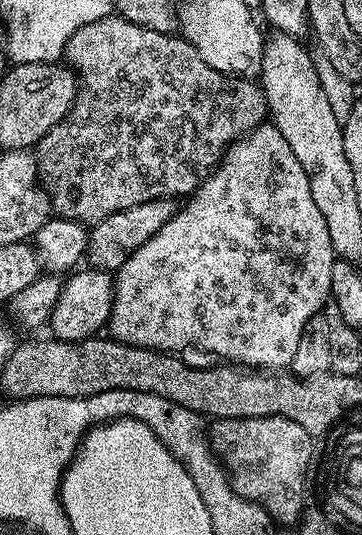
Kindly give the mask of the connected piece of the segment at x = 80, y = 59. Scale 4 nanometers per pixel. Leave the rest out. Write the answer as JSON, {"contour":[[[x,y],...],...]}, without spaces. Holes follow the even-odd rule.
{"contour":[[[119,16],[99,18],[80,28],[68,41],[66,62],[71,69],[78,72],[76,99],[68,115],[54,128],[50,128],[50,132],[45,138],[40,139],[38,143],[38,151],[40,150],[40,154],[38,153],[38,166],[42,171],[43,177],[44,174],[48,177],[49,183],[47,182],[47,185],[50,187],[50,201],[53,211],[61,218],[74,218],[77,222],[83,222],[85,224],[95,224],[102,221],[104,217],[113,216],[116,212],[122,212],[124,209],[132,208],[135,205],[142,205],[146,203],[146,201],[158,200],[159,198],[171,198],[176,200],[179,199],[179,194],[184,194],[183,196],[191,195],[204,183],[204,179],[220,165],[224,151],[227,150],[232,143],[243,138],[248,131],[255,130],[257,126],[261,125],[261,123],[265,121],[268,111],[268,101],[260,86],[252,89],[252,86],[246,86],[244,83],[226,82],[220,79],[220,75],[213,74],[212,70],[209,70],[206,66],[194,60],[185,45],[173,41],[164,41],[164,38],[156,37],[156,34],[145,33],[144,26],[127,22],[125,18]],[[180,66],[182,66],[182,70],[184,70],[184,86],[182,86],[180,90],[184,90],[184,92],[190,90],[188,82],[192,82],[192,84],[198,86],[196,90],[202,88],[202,90],[206,92],[206,104],[204,104],[206,108],[204,108],[204,106],[202,106],[202,108],[200,108],[200,106],[194,106],[194,108],[192,108],[192,110],[202,110],[202,112],[196,112],[196,122],[186,122],[188,116],[184,116],[184,112],[188,112],[188,108],[180,108],[180,106],[184,106],[184,104],[178,102],[178,100],[180,100],[180,98],[178,98],[178,92],[172,94],[172,96],[176,96],[176,98],[172,98],[172,102],[170,102],[170,100],[168,100],[168,90],[166,90],[164,86],[160,86],[160,82],[158,82],[158,80],[162,80],[162,72],[178,70]],[[232,92],[234,92],[234,114],[228,116],[228,118],[222,118],[222,116],[224,116],[224,110],[220,110],[220,106],[222,106],[222,98],[224,98],[224,96],[220,96],[220,94],[226,94],[226,96],[228,96],[228,94],[232,94]],[[138,108],[140,108],[142,112],[144,112],[146,108],[150,108],[152,114],[156,114],[156,122],[152,122],[154,128],[152,128],[150,132],[148,132],[148,128],[146,128],[146,130],[140,128],[138,132],[134,130],[134,116],[140,114]]]}

